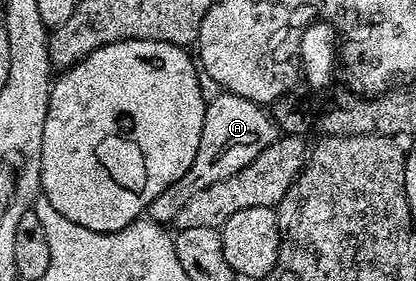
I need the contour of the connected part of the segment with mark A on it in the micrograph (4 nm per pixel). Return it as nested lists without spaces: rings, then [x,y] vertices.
[[[218,93],[218,96],[207,102],[204,113],[204,125],[200,133],[200,149],[196,149],[196,161],[180,181],[168,185],[156,201],[152,201],[148,208],[148,217],[154,223],[163,225],[173,224],[176,213],[184,206],[184,201],[192,197],[192,193],[200,193],[200,189],[208,189],[208,185],[216,185],[216,181],[224,181],[224,177],[232,177],[232,173],[240,173],[244,165],[256,161],[268,145],[279,138],[280,132],[274,118],[265,106],[253,103],[239,95]]]

